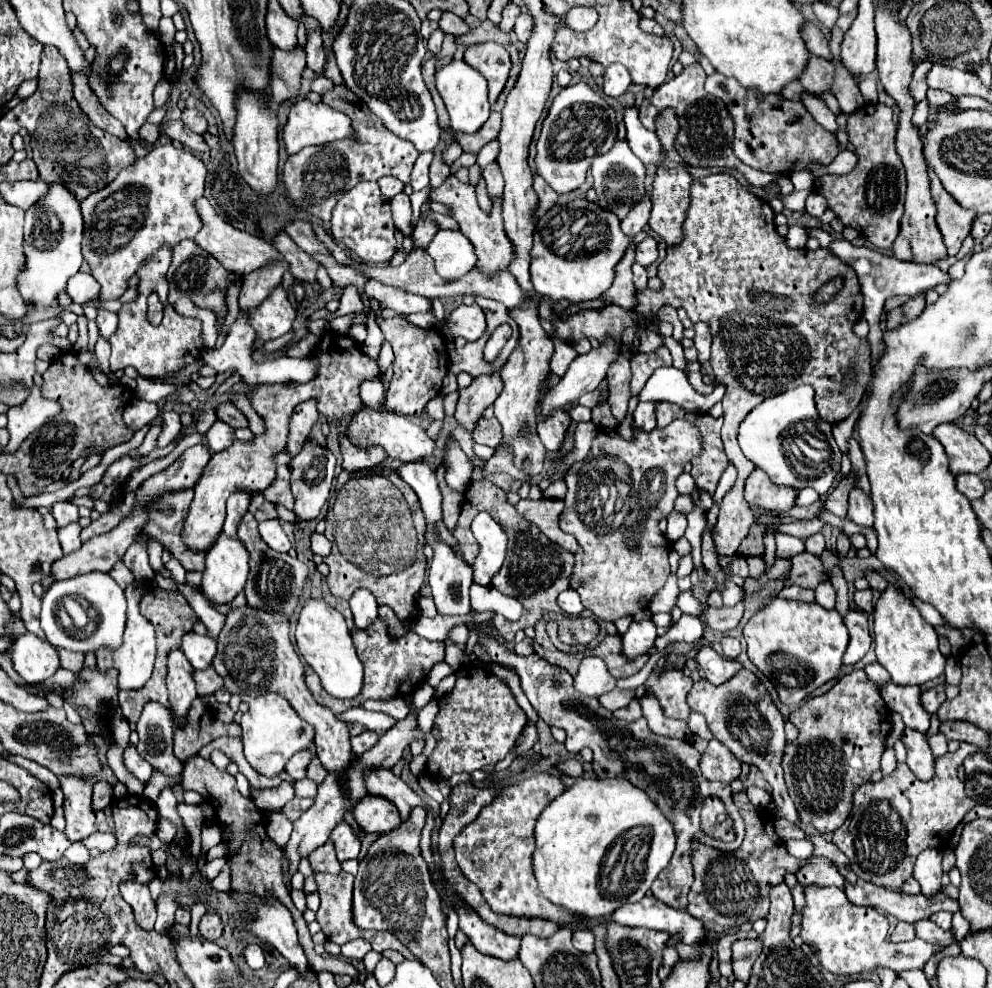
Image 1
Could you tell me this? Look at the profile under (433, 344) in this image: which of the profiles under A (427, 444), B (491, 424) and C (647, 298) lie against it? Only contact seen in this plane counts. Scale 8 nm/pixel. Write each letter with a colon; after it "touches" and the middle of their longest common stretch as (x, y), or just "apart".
A: touches (392, 411)
B: apart
C: apart

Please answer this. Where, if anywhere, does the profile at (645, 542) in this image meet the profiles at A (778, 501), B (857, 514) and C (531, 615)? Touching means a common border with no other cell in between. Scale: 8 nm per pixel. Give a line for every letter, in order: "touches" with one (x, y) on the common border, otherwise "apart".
A: apart
B: apart
C: touches (572, 571)

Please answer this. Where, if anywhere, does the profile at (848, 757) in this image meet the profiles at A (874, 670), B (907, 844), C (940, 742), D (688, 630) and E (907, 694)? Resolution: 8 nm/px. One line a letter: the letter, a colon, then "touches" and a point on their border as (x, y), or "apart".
A: touches (869, 679)
B: touches (852, 805)
C: apart
D: apart
E: touches (884, 701)

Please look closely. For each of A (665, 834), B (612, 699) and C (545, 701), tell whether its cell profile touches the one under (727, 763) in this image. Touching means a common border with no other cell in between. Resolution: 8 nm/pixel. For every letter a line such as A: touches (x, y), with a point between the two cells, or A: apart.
A: apart
B: apart
C: touches (706, 777)

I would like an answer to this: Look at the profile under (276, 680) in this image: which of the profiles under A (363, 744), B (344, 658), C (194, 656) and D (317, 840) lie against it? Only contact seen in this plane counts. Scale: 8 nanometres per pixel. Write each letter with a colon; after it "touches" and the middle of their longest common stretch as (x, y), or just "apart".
A: touches (350, 747)
B: touches (299, 654)
C: touches (216, 652)
D: touches (348, 767)

